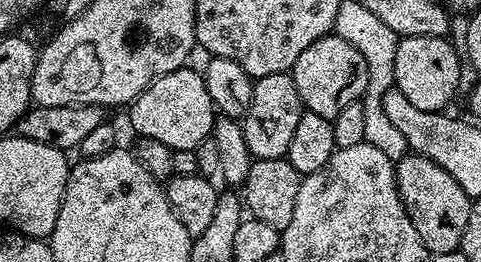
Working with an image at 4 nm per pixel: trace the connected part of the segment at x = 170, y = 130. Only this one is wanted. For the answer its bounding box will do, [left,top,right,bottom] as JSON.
[130,68,217,152]

